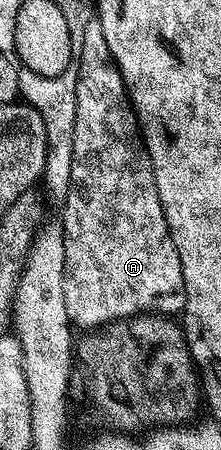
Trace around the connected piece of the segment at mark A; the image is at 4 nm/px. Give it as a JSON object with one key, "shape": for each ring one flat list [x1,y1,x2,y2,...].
{"shape":[[84,24,84,44,80,44,80,66,78,77,82,86,76,84,76,136,72,136,72,180,70,191,64,205,61,207,60,221,64,232,64,304,68,308,68,316,75,327,102,326,125,320,147,312,159,316,174,316,184,308,186,293,184,292,184,272,180,268,180,256,176,252,176,244,172,244,172,236,168,232,168,224,164,220,164,208,160,204,160,196,154,179,152,160,142,142,142,132,138,125,138,115,134,113,134,106,130,102,130,95,126,92,126,85,122,79,122,72,114,65,114,58,108,48,108,40,104,40,104,28]]}

